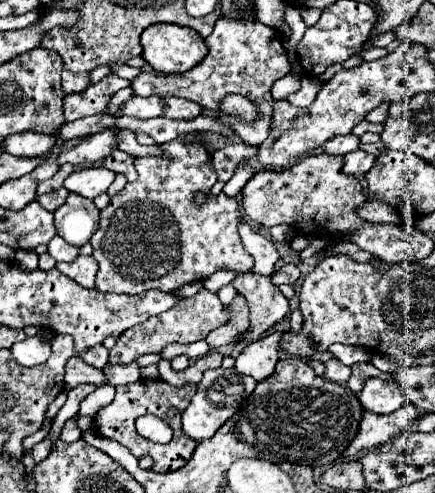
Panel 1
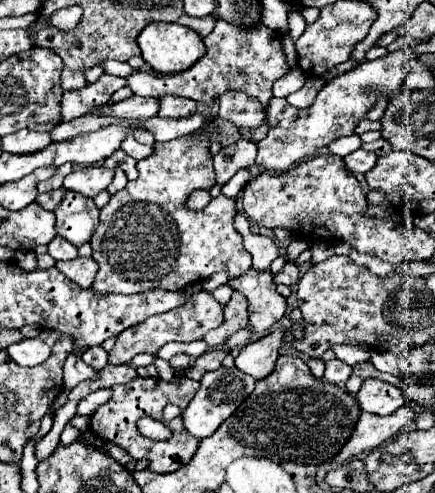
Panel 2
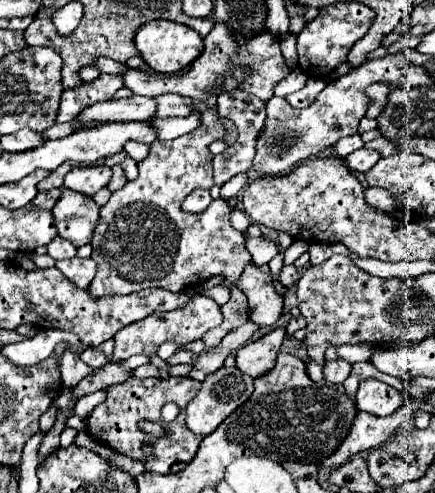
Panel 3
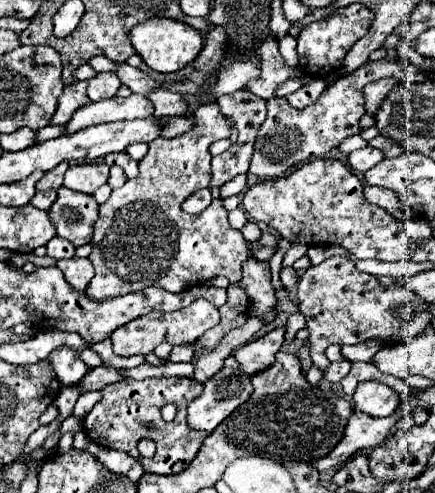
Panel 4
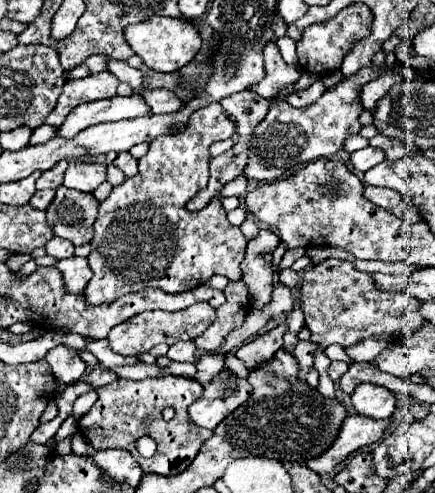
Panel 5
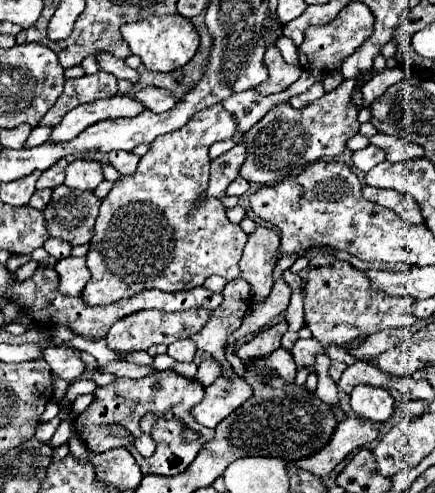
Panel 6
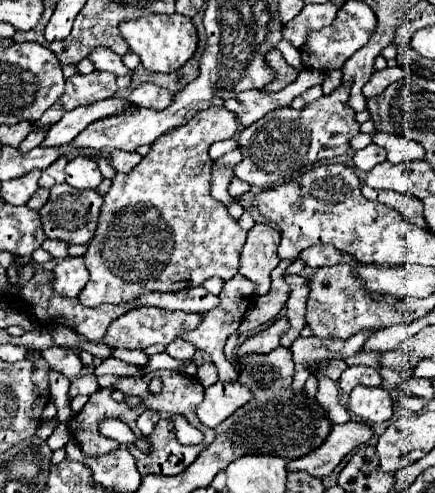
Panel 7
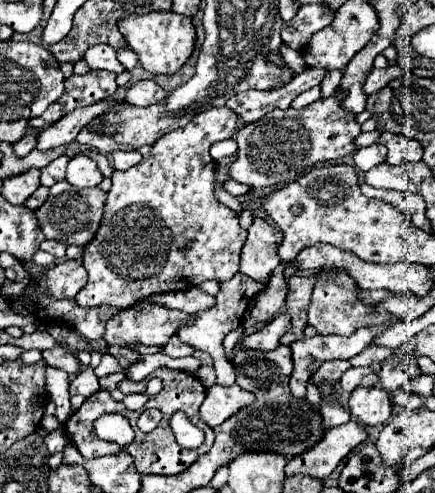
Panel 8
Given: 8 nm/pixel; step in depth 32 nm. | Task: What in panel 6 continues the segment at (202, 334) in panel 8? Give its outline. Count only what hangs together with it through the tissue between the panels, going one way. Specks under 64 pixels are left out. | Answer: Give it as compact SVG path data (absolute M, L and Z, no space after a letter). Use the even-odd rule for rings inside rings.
M236 278L224 286L222 296L224 296L224 302L220 304L220 308L212 310L212 316L208 318L208 324L204 324L204 330L194 332L190 340L196 344L198 350L204 350L214 360L220 360L222 376L232 378L236 376L236 372L224 358L224 346L226 346L228 336L240 328L242 318L248 310L246 300L252 294L250 294L248 282L244 278Z

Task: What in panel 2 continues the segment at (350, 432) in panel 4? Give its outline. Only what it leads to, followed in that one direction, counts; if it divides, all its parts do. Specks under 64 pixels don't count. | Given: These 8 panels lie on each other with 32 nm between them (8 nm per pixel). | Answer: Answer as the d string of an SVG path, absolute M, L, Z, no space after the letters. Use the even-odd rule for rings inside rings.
M404 404L390 416L376 416L376 414L360 412L360 418L354 426L352 436L342 446L338 456L334 456L330 462L344 464L346 460L350 460L356 454L362 454L366 450L374 450L374 448L382 446L400 428L404 428L412 418L414 418L414 410L408 404Z

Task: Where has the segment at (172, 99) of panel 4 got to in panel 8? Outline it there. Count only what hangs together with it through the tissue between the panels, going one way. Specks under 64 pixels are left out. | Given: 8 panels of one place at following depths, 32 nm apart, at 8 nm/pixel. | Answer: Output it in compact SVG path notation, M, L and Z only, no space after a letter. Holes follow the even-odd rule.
M138 80L126 88L124 102L136 104L136 106L150 106L150 104L162 102L166 94L168 92L164 92L154 80Z

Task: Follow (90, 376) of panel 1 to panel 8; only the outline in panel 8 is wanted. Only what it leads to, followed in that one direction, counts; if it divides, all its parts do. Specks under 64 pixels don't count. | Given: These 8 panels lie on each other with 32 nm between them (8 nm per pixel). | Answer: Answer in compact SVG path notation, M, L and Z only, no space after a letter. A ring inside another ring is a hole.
M58 346L58 348L52 348L52 350L44 350L42 352L42 358L44 358L44 362L48 366L62 368L68 374L76 374L80 370L80 362L76 360L74 352L66 350L64 346Z

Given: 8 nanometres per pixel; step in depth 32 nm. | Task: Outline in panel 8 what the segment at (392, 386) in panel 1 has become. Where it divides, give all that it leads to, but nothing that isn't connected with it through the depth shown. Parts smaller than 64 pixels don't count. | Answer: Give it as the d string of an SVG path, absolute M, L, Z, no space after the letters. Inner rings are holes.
M356 388L350 394L350 414L364 426L384 424L392 414L390 396L382 388Z

